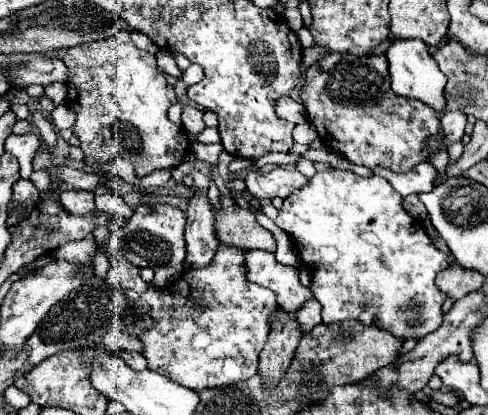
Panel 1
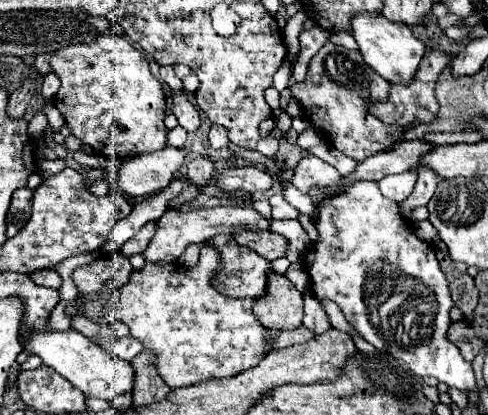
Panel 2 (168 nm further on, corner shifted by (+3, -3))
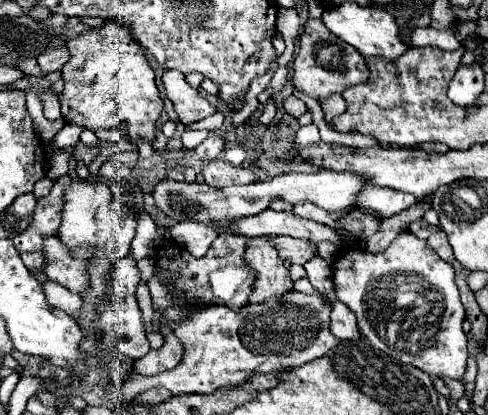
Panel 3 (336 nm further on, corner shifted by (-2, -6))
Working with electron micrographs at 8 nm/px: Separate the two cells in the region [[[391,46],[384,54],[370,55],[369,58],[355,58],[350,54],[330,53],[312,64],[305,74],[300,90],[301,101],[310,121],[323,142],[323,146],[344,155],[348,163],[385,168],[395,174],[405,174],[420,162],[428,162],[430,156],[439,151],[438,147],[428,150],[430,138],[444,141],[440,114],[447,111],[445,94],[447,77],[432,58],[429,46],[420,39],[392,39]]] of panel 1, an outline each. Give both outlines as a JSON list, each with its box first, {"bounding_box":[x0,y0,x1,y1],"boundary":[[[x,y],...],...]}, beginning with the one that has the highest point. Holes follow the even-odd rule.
[{"bounding_box":[385,39,447,114],"boundary":[[[392,39],[391,46],[385,50],[389,63],[389,77],[392,92],[403,98],[411,98],[424,103],[437,114],[447,111],[445,94],[447,77],[432,58],[429,46],[420,39]]]},{"bounding_box":[300,53,445,174],"boundary":[[[330,53],[312,64],[305,77],[300,96],[308,121],[316,128],[323,146],[344,155],[348,163],[405,174],[439,151],[438,147],[428,150],[430,138],[445,139],[440,114],[422,102],[392,92],[384,54],[355,58]]]}]

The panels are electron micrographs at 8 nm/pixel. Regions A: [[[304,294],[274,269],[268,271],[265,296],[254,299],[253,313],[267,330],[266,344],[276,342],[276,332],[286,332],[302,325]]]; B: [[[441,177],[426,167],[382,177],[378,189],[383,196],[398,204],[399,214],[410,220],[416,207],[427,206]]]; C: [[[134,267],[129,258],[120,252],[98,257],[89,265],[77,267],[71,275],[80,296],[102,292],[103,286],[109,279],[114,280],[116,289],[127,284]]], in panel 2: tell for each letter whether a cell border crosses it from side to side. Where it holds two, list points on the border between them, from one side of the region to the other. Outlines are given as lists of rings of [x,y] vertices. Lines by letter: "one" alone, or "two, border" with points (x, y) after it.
A: one
B: two, border (417, 171), (417, 177), (412, 190), (398, 204)
C: one

